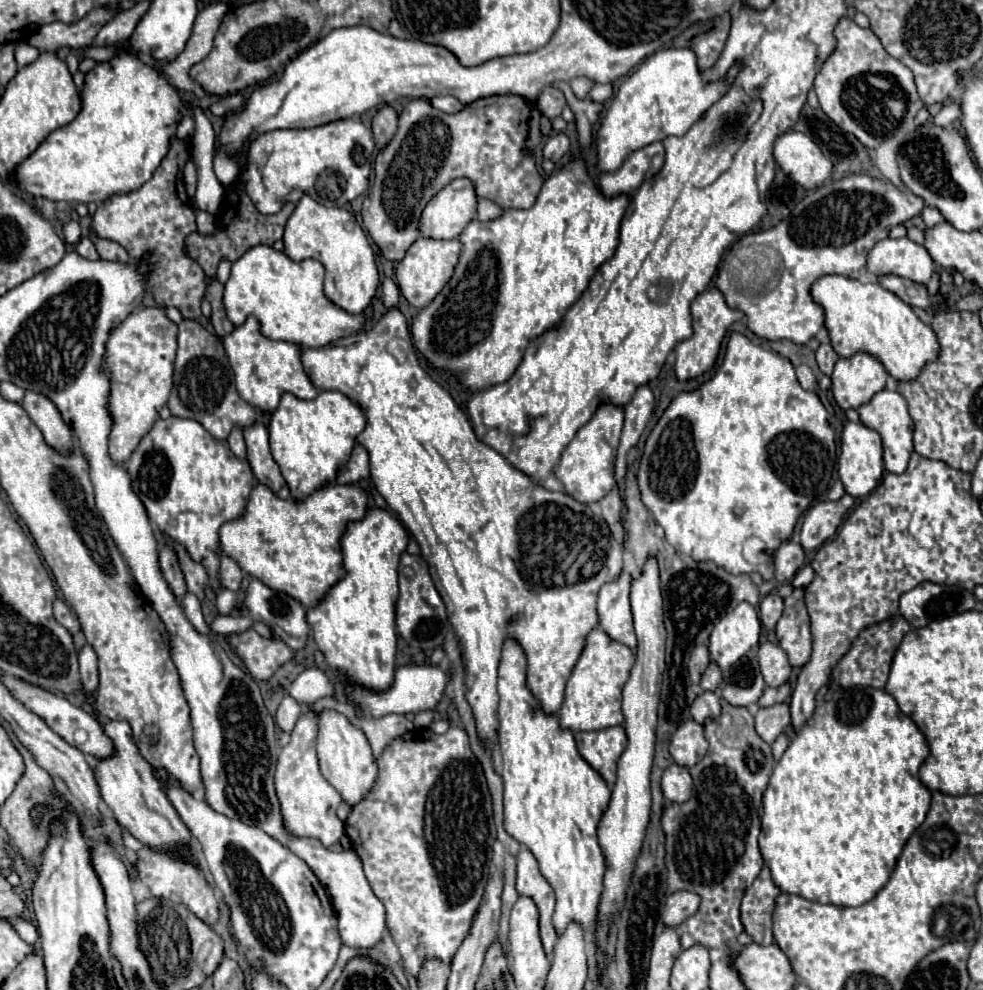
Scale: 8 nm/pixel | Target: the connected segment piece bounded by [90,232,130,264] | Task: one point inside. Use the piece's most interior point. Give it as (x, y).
(110, 251)

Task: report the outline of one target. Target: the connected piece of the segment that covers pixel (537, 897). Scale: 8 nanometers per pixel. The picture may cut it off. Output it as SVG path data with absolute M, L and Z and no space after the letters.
M522 846L518 852L518 880L516 890L522 896L530 896L540 912L540 938L544 944L544 952L548 958L552 958L554 944L558 940L558 934L552 926L552 912L554 912L554 890L550 882L542 876L538 862L534 854Z

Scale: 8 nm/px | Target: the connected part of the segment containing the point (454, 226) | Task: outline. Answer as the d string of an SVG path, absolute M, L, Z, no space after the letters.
M458 178L426 204L420 216L420 234L434 240L452 240L474 216L474 186L468 178Z

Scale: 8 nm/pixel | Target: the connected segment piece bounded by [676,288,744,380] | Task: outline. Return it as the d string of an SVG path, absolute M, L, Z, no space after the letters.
M708 288L702 294L698 294L692 302L692 328L694 334L682 342L678 342L676 346L676 376L678 380L690 380L694 376L700 376L702 372L706 372L720 350L720 342L724 338L724 334L728 332L726 328L730 324L734 324L736 320L740 320L744 314L740 310L732 310L728 308L728 304L724 302L724 296L718 288Z

